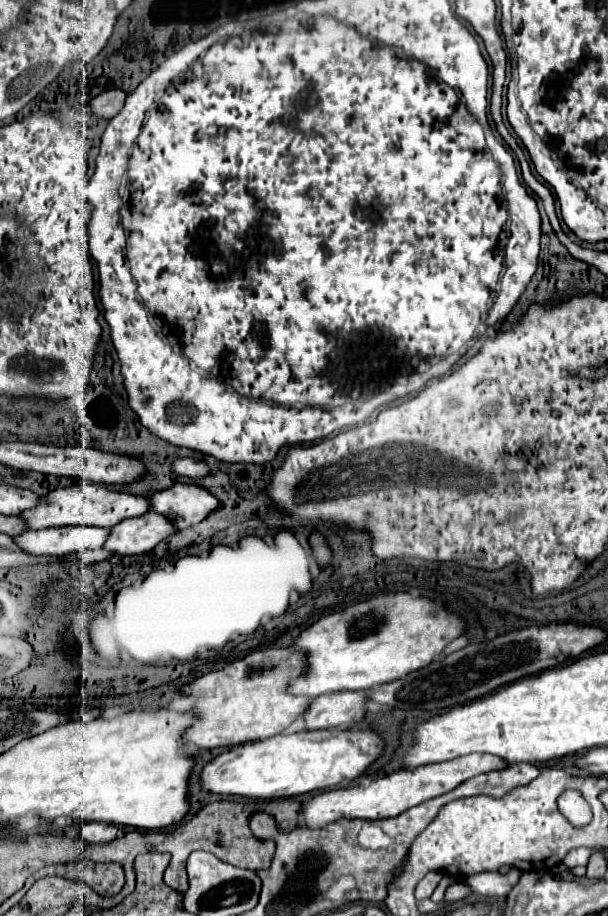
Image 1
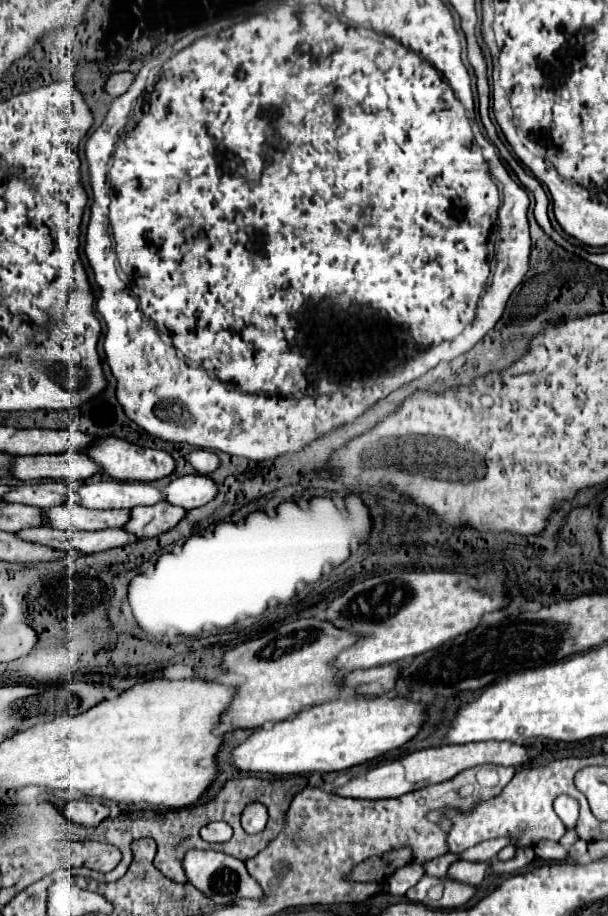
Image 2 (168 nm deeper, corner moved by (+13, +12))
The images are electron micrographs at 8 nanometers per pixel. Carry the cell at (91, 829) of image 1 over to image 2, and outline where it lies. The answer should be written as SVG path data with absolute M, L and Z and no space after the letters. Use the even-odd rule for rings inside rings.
M77 798L65 806L65 816L73 822L95 826L109 816L109 806L93 798Z

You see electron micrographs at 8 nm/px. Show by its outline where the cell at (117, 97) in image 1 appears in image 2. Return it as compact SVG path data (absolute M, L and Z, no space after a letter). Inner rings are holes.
M119 72L119 74L113 74L107 84L105 84L105 90L111 94L111 96L121 96L129 90L129 86L133 84L135 80L135 74L133 72Z

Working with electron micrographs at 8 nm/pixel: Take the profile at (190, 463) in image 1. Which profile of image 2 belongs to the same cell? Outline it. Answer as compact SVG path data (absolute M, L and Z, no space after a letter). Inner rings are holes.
M193 450L189 456L187 456L187 462L199 472L199 474L211 474L219 468L219 458L217 454L213 452L207 452L207 450Z

